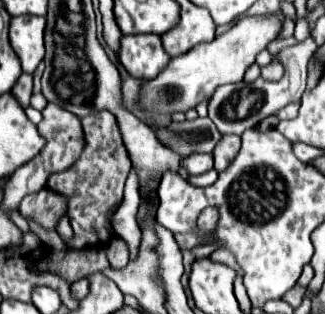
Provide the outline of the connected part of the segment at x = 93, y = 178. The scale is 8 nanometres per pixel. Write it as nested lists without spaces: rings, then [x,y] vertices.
[[[95,112],[91,116],[85,116],[81,124],[85,132],[85,150],[81,158],[69,170],[53,174],[49,178],[49,188],[69,198],[67,214],[75,236],[71,238],[71,242],[67,242],[67,246],[73,250],[83,246],[97,246],[111,238],[111,226],[107,222],[107,216],[109,210],[123,200],[123,186],[131,170],[127,148],[123,146],[115,118],[111,118],[109,112]]]

